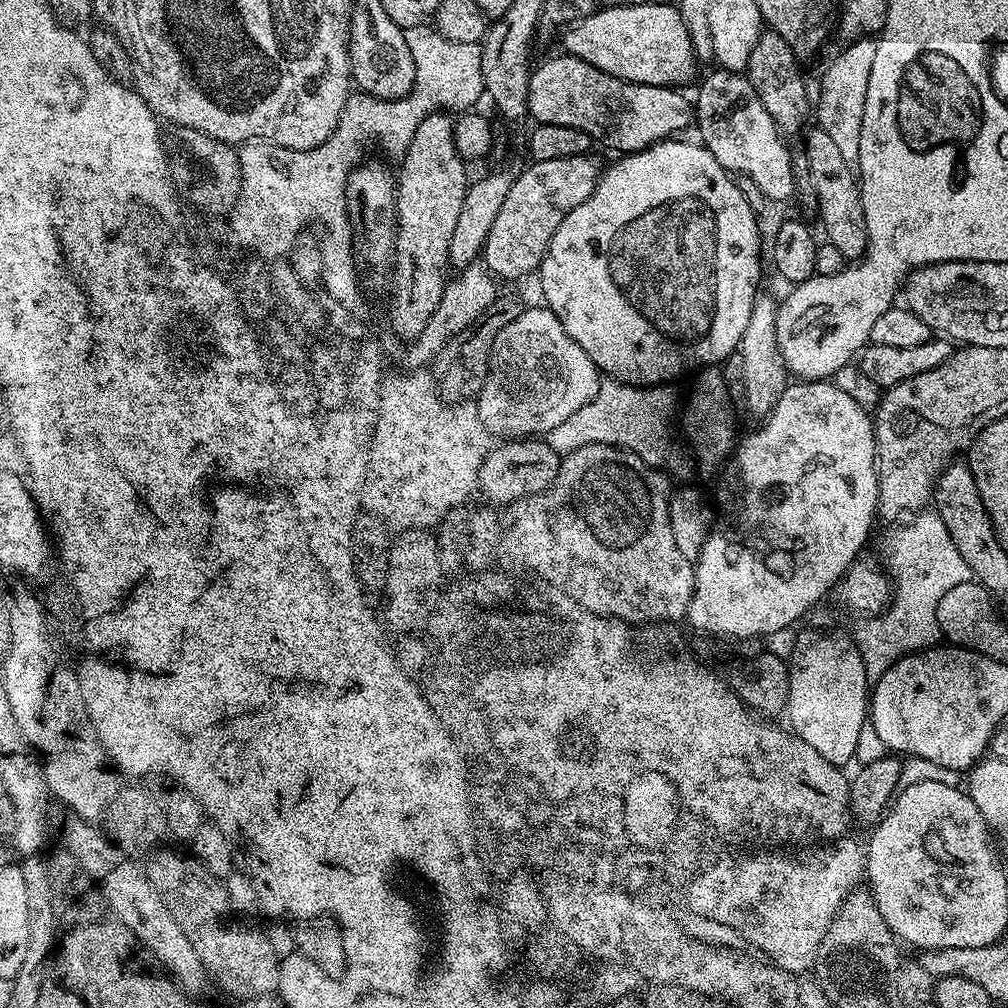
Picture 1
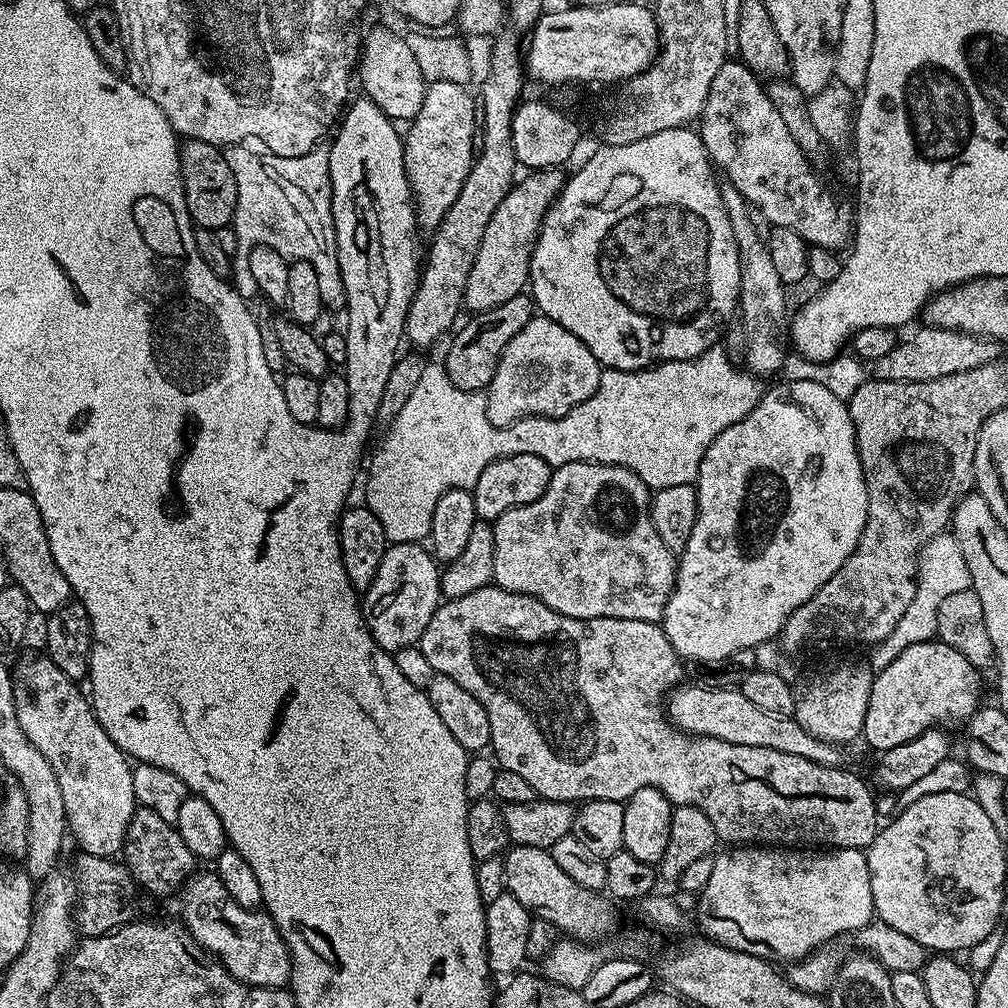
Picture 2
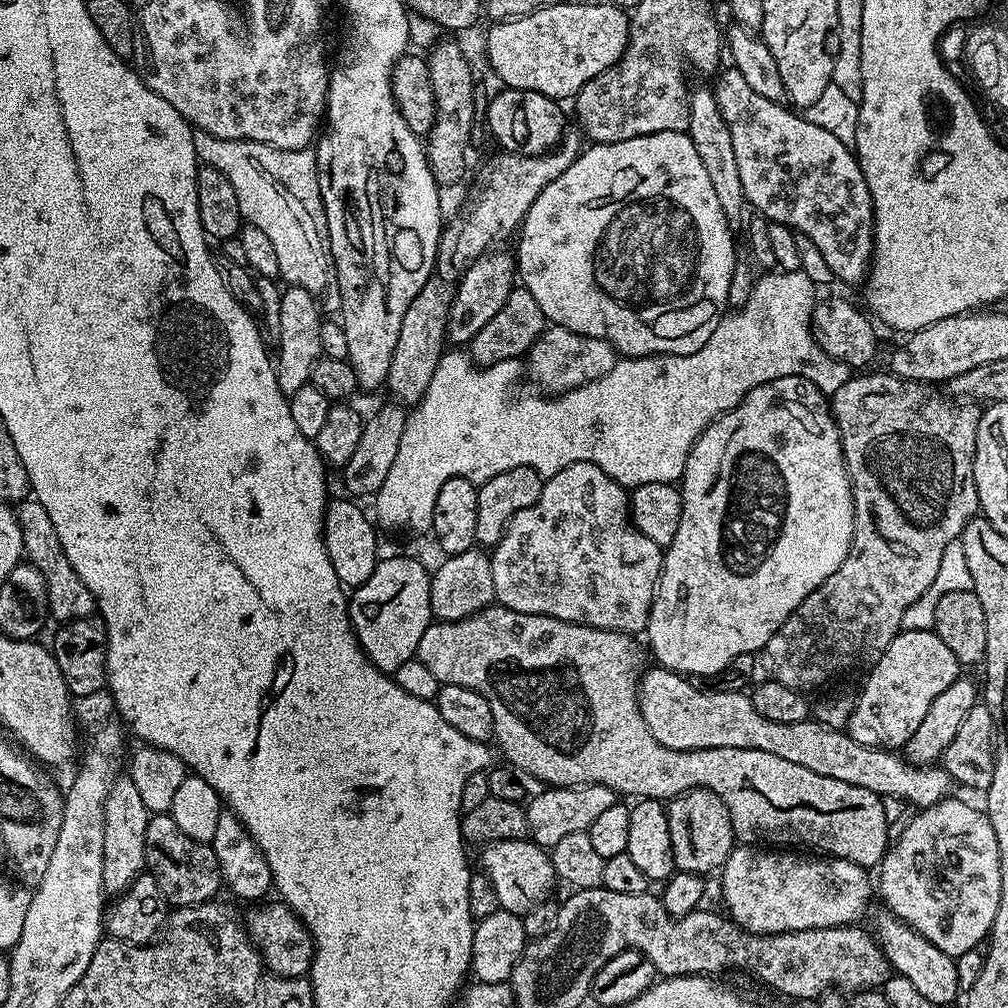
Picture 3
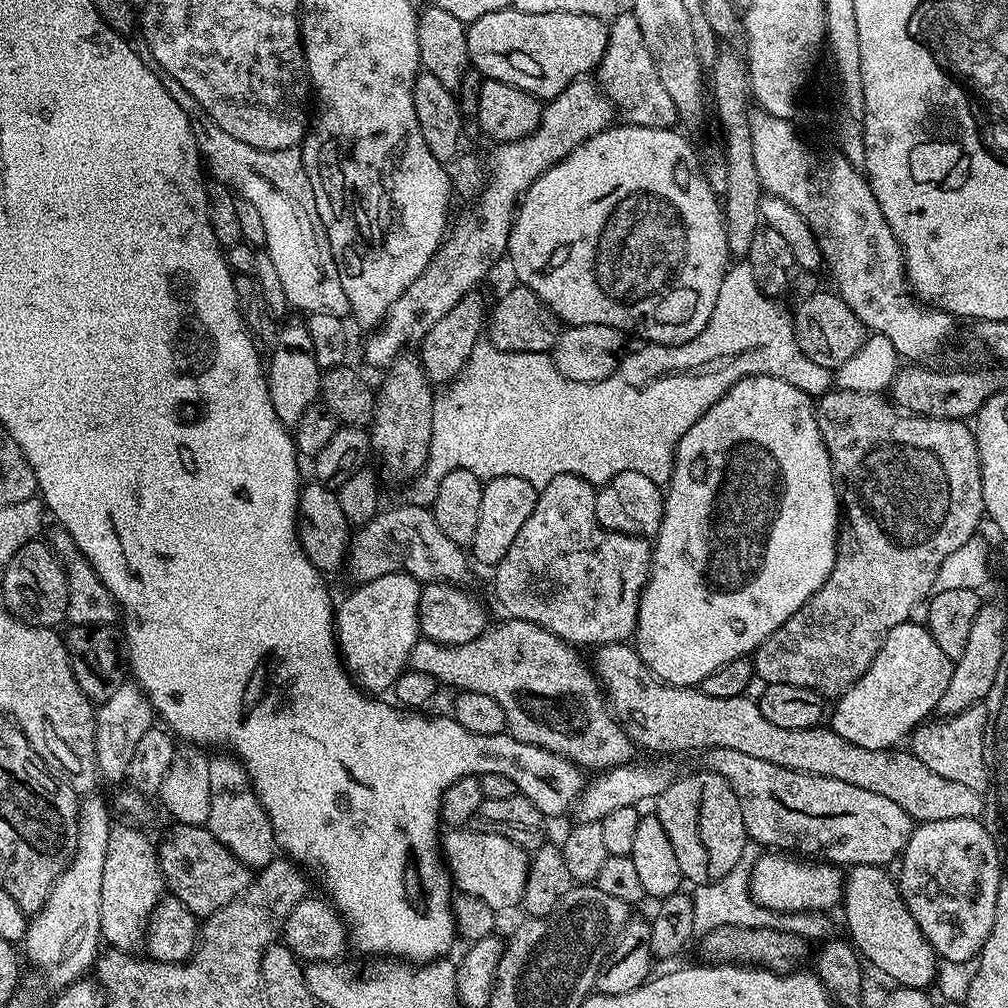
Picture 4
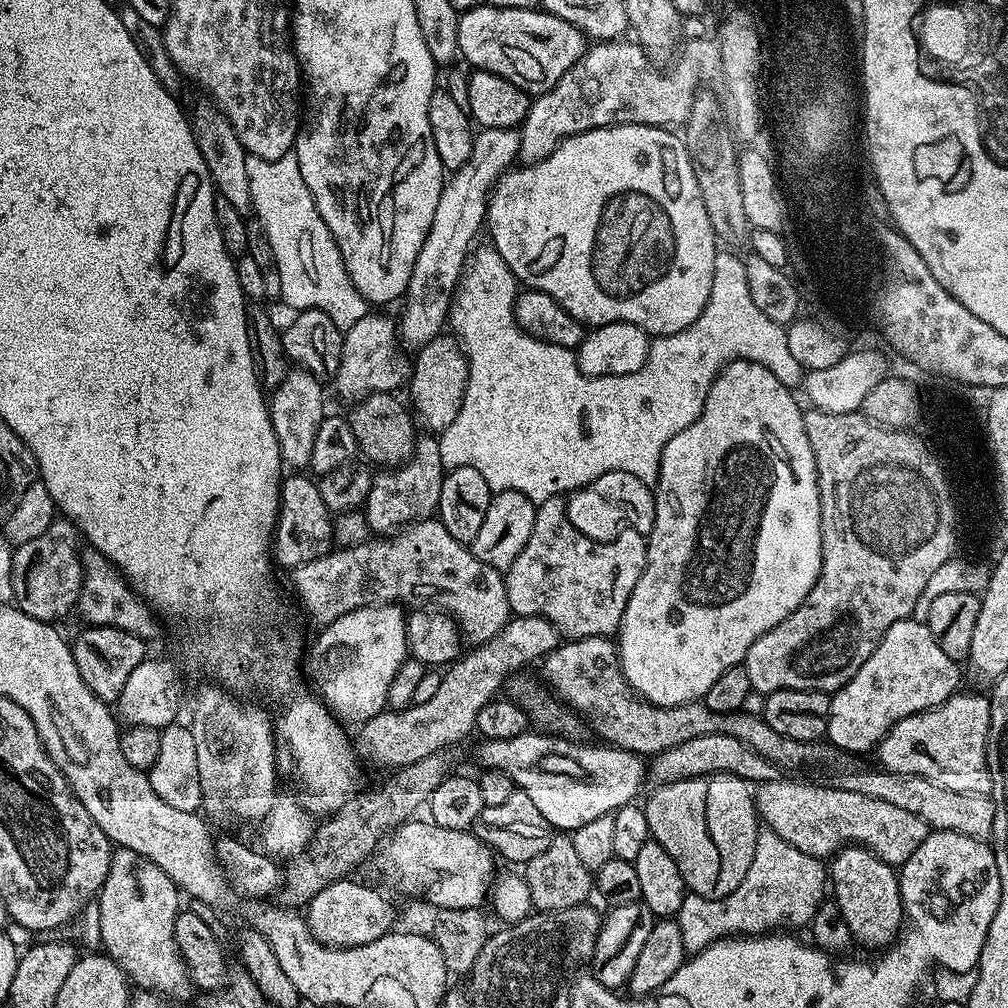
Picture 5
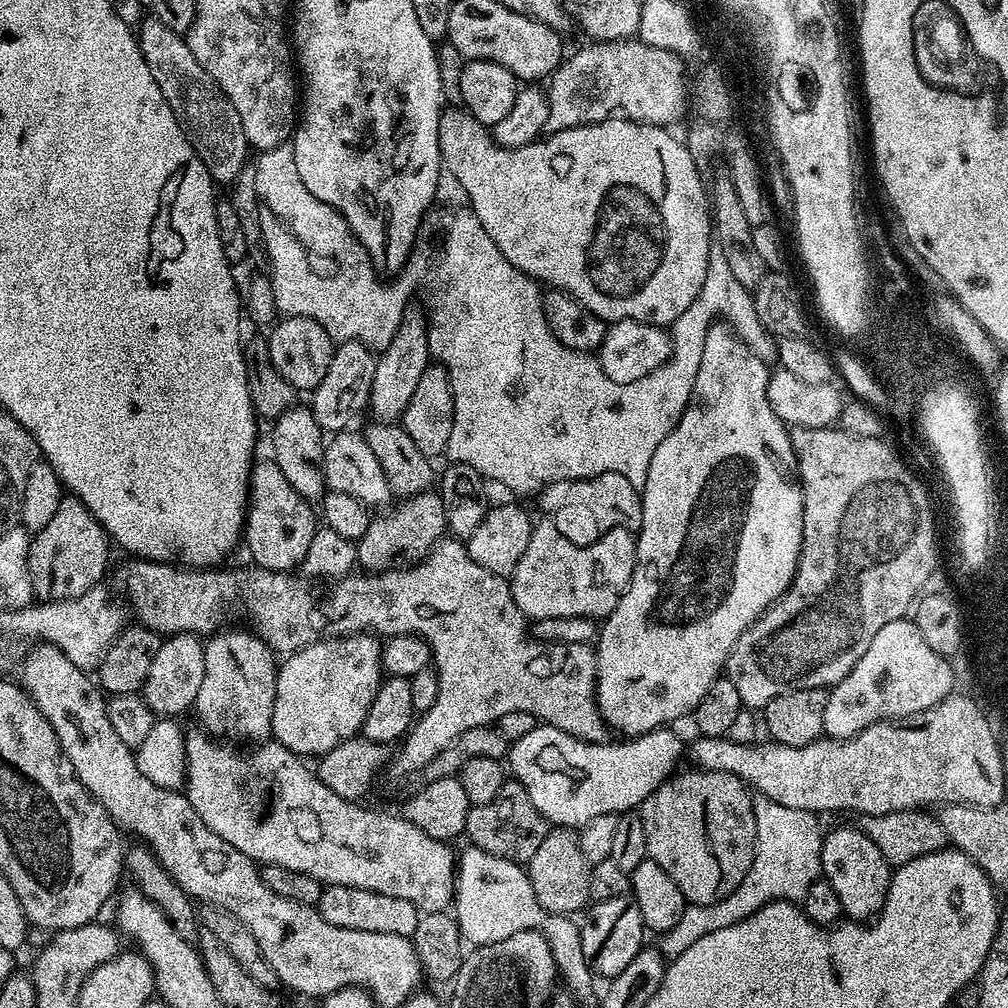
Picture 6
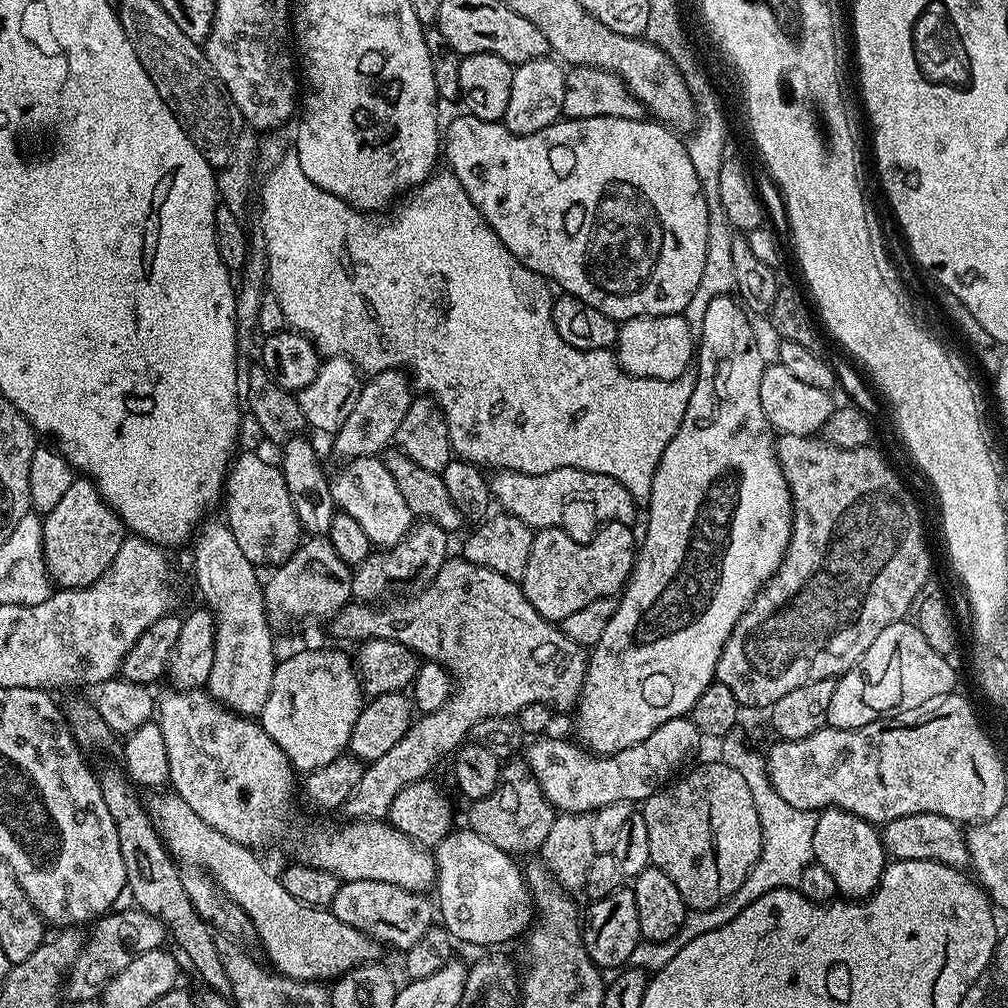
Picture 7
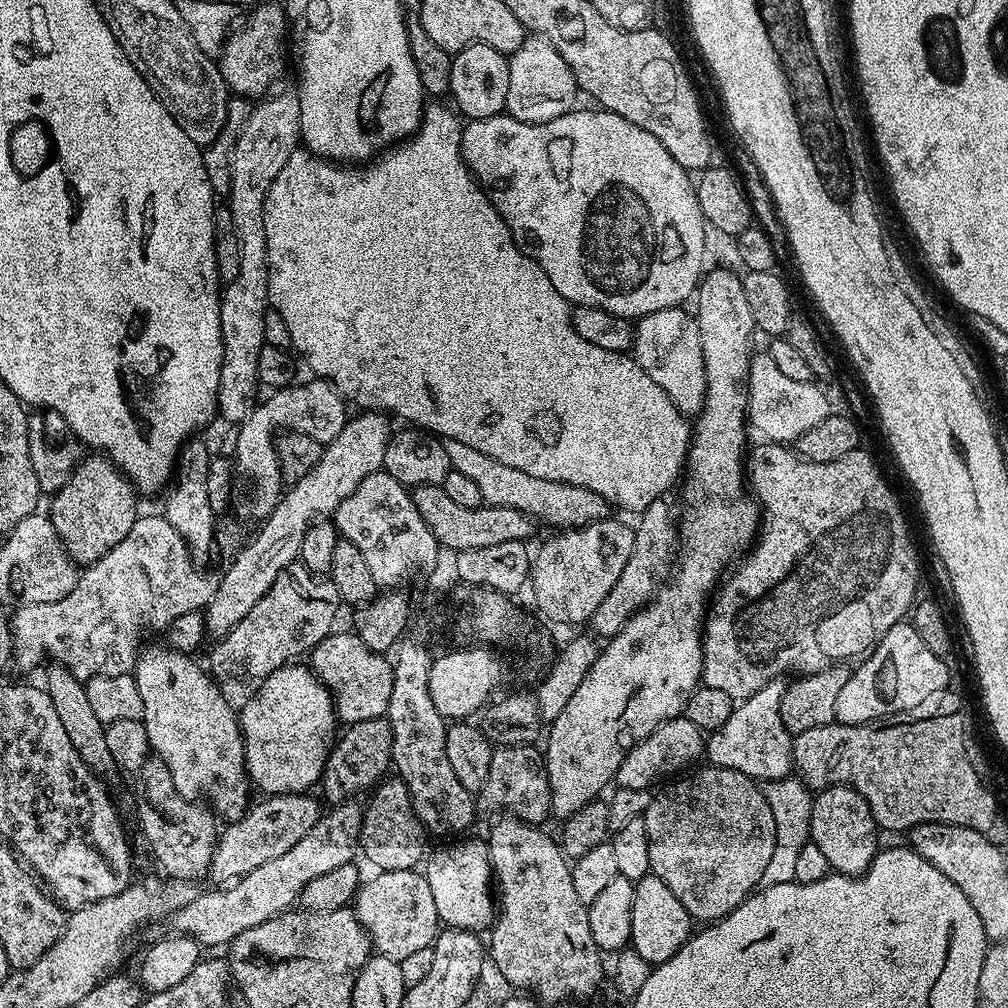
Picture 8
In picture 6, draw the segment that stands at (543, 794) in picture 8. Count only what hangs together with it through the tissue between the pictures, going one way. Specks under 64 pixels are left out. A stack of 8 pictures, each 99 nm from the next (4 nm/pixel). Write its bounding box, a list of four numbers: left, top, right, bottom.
[464,778,550,866]

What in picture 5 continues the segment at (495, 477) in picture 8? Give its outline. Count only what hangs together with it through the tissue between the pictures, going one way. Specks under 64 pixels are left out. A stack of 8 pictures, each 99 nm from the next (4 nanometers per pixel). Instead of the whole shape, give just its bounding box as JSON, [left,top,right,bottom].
[566,474,656,542]

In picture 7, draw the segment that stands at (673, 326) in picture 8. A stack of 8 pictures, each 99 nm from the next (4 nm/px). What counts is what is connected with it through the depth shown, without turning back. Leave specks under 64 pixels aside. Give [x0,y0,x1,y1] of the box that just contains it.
[614,314,694,380]

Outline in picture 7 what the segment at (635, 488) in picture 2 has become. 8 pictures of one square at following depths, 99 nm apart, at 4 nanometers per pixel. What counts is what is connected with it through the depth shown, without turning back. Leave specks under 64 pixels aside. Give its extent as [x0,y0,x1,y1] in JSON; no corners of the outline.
[518,524,638,622]

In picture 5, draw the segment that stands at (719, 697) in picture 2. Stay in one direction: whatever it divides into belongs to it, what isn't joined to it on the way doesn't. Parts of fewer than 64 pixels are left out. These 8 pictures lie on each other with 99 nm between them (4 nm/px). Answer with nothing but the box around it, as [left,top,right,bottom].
[542,636,996,840]

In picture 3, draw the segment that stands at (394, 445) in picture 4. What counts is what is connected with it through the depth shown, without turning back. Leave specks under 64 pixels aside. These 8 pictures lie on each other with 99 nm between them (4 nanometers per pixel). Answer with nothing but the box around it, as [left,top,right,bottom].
[386,278,454,406]

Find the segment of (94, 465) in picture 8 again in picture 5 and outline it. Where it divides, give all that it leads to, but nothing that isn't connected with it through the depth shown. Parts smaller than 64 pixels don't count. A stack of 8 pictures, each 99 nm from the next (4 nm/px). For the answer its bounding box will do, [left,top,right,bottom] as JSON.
[12,518,84,624]

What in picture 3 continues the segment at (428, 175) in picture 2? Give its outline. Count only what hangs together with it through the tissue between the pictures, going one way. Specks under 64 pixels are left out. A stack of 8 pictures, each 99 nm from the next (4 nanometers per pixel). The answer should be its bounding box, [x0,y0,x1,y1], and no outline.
[426,40,476,186]

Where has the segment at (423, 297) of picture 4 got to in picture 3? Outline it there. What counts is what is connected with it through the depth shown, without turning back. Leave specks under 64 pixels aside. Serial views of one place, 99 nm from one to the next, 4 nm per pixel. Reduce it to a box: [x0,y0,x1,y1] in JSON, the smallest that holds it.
[438,131,584,274]

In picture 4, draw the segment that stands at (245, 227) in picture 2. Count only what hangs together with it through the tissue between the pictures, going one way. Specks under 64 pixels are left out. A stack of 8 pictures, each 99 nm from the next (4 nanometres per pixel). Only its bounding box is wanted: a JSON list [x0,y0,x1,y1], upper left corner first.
[178,92,350,318]

